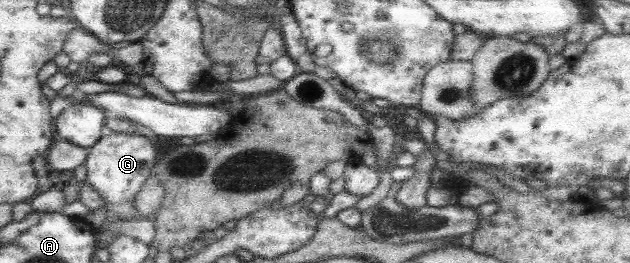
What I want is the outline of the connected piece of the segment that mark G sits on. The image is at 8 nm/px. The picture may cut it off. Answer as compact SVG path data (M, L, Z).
M105 132L88 148L83 161L85 180L99 194L106 212L115 214L121 221L138 218L137 210L133 209L133 196L141 190L147 177L153 176L158 154L154 144L139 133Z

